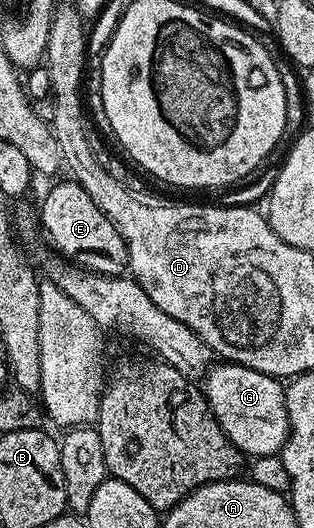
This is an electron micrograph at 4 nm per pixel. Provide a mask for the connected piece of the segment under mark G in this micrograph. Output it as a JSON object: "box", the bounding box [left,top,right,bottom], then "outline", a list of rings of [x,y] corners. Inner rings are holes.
{"box":[201,362,291,457],"outline":[[[219,362],[206,373],[201,391],[221,430],[244,457],[277,456],[282,453],[287,435],[291,433],[287,393],[282,379],[240,364]]]}

